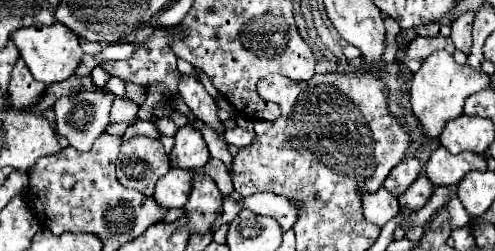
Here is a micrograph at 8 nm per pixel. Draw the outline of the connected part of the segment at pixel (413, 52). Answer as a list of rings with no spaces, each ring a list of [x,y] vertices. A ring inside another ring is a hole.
[[[438,36],[438,38],[414,38],[406,50],[398,50],[398,56],[396,60],[402,62],[404,66],[408,66],[412,72],[416,72],[420,68],[420,62],[436,52],[436,50],[448,50],[448,52],[454,52],[454,42],[450,42],[452,38],[444,38],[444,36]]]

